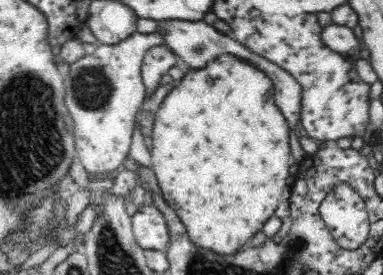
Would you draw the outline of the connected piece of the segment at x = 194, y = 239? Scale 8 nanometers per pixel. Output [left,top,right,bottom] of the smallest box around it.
[150,54,291,256]

